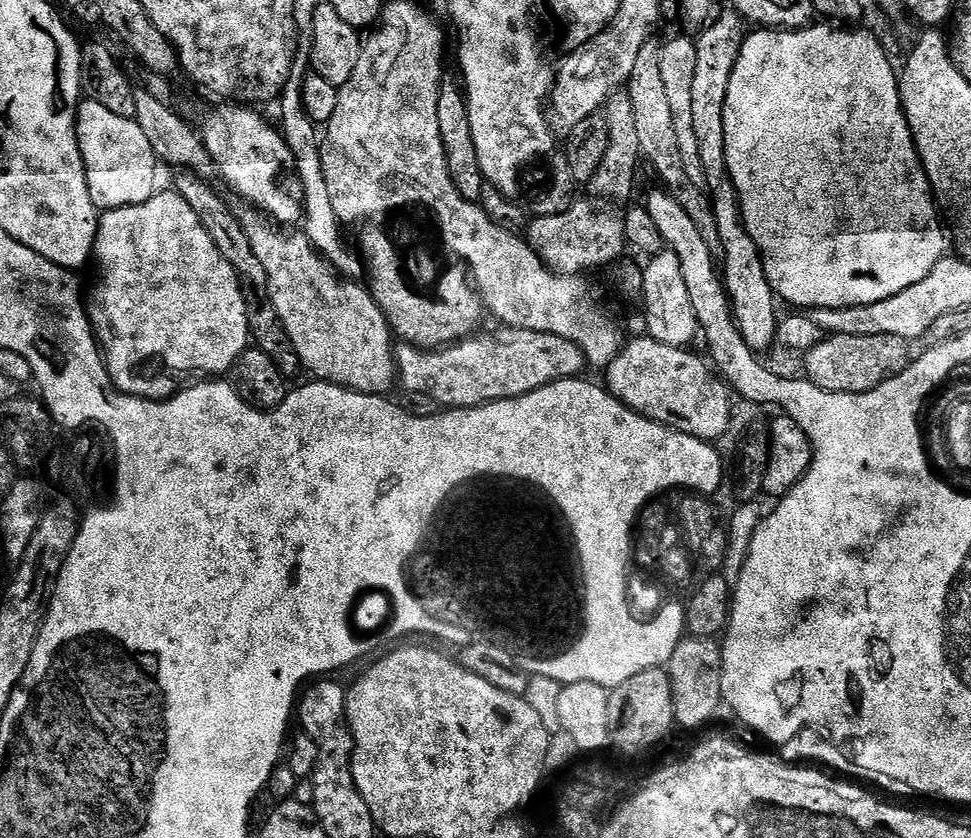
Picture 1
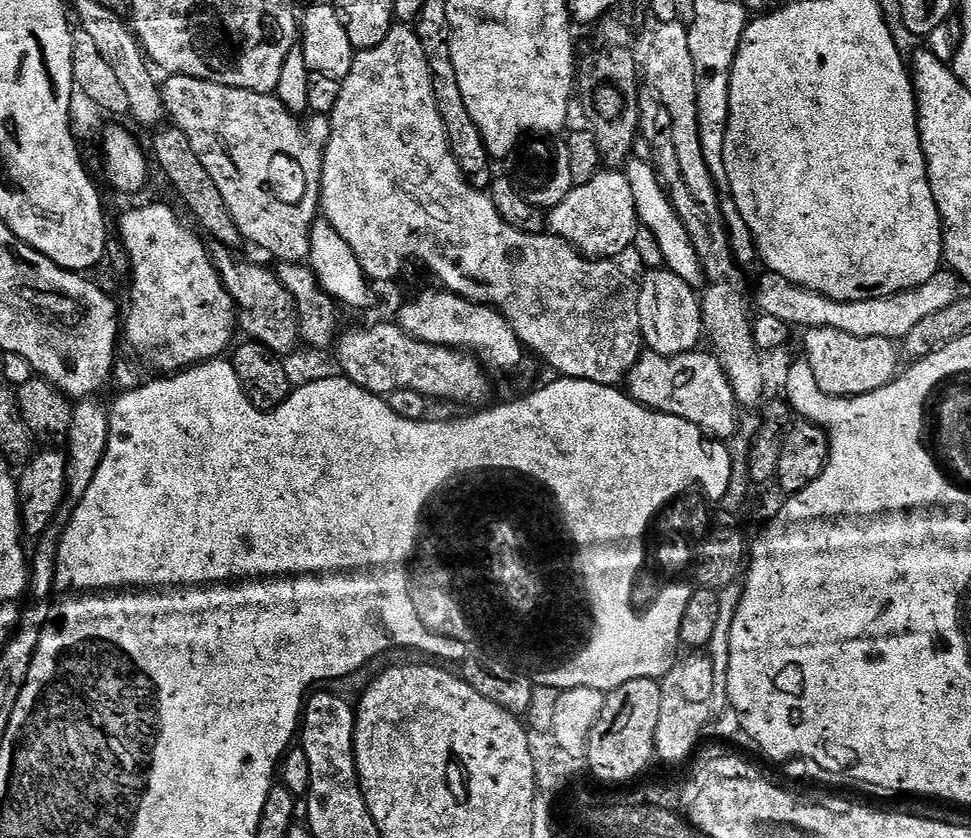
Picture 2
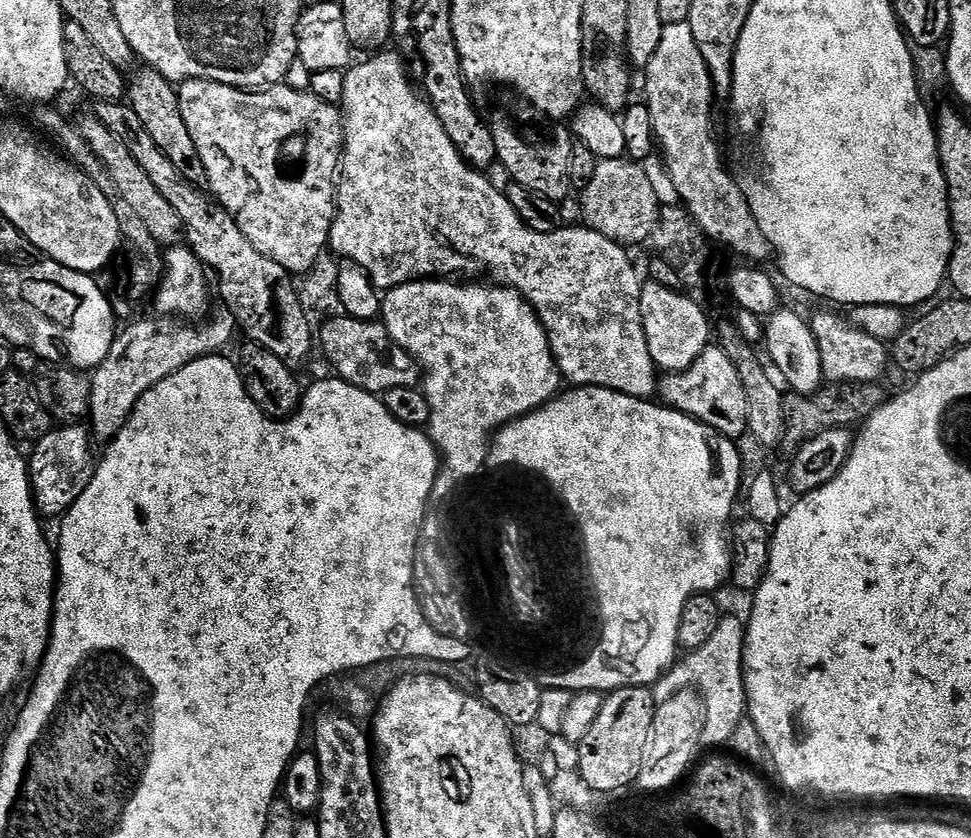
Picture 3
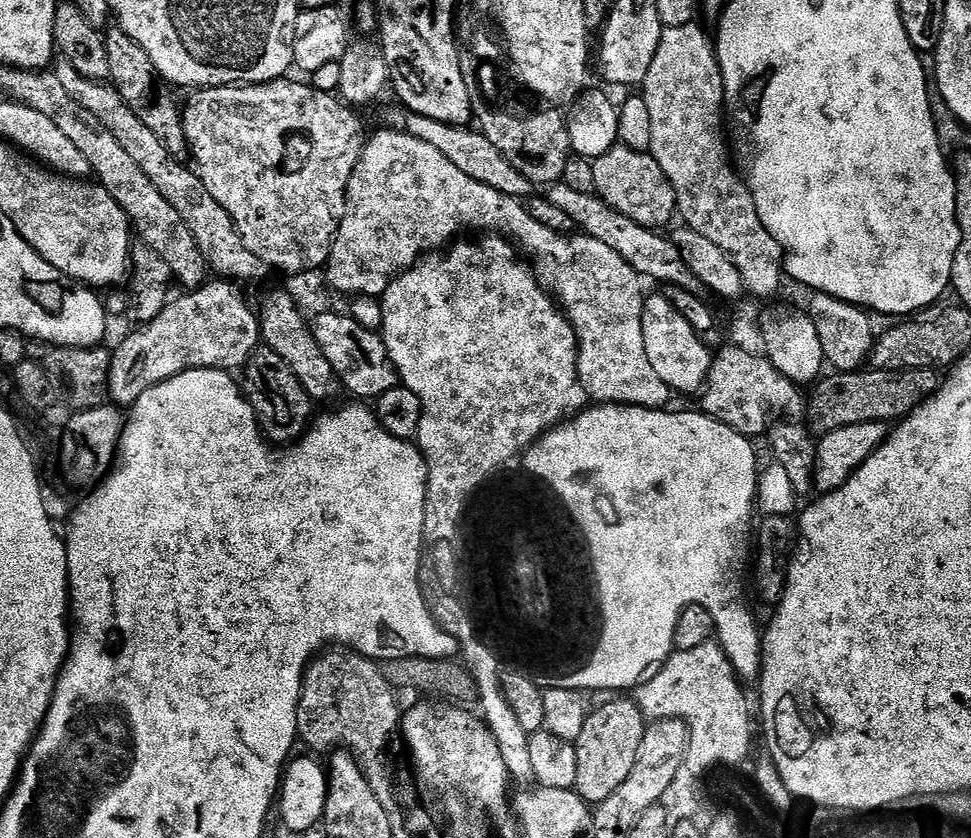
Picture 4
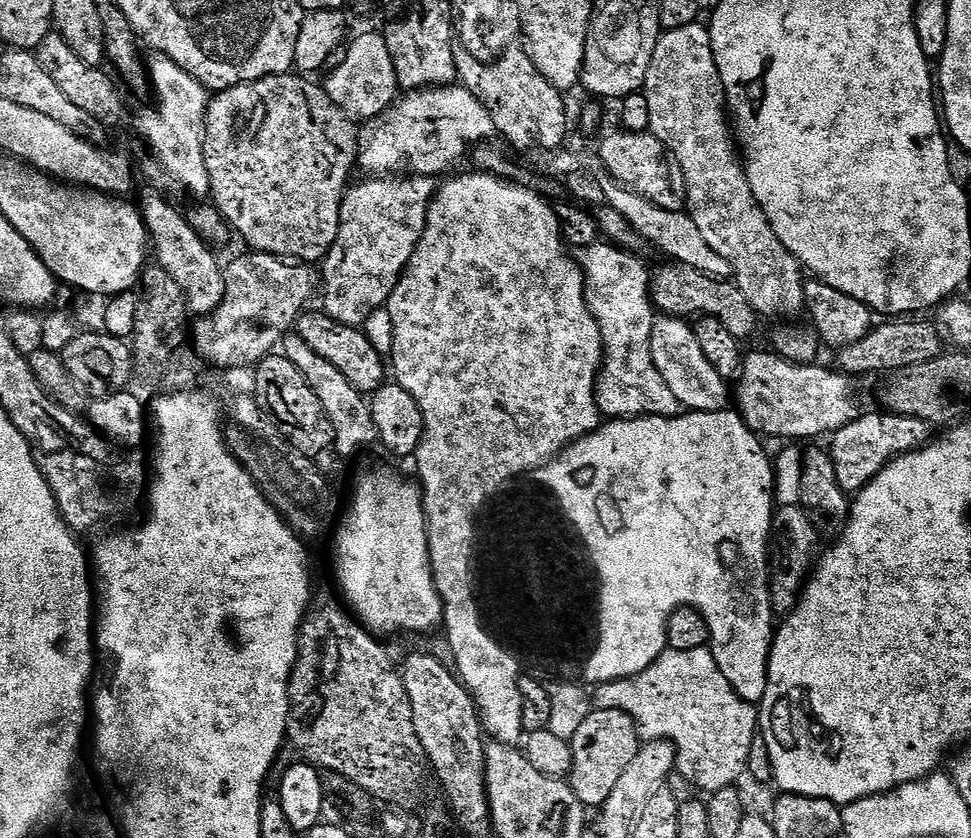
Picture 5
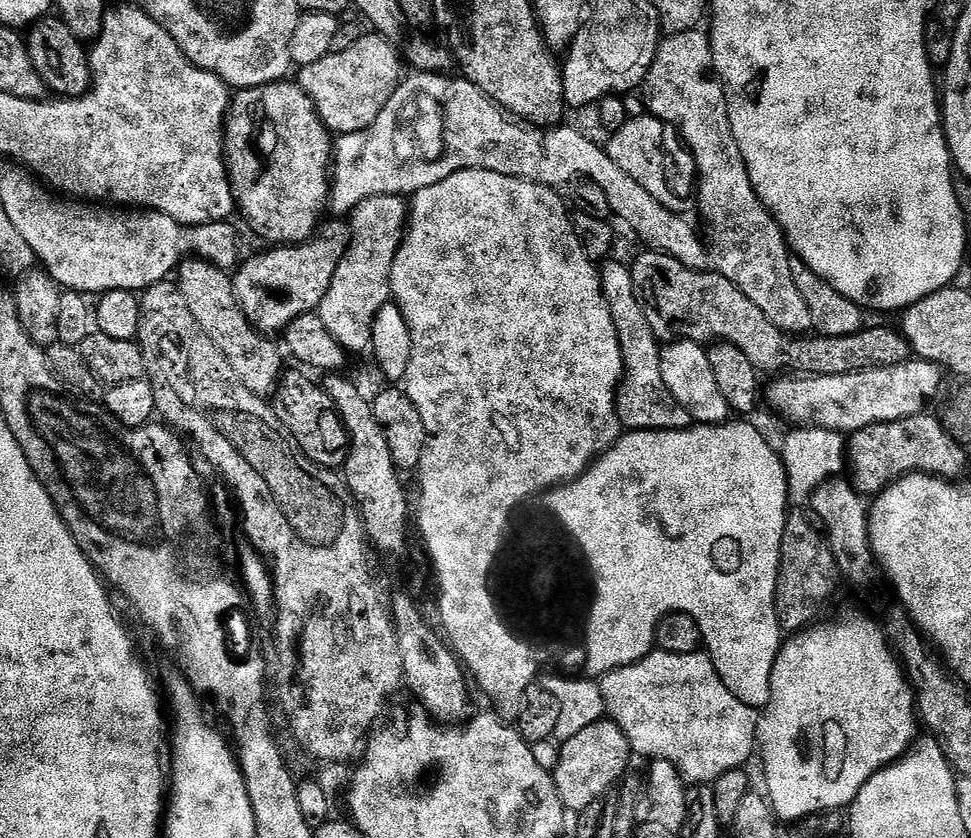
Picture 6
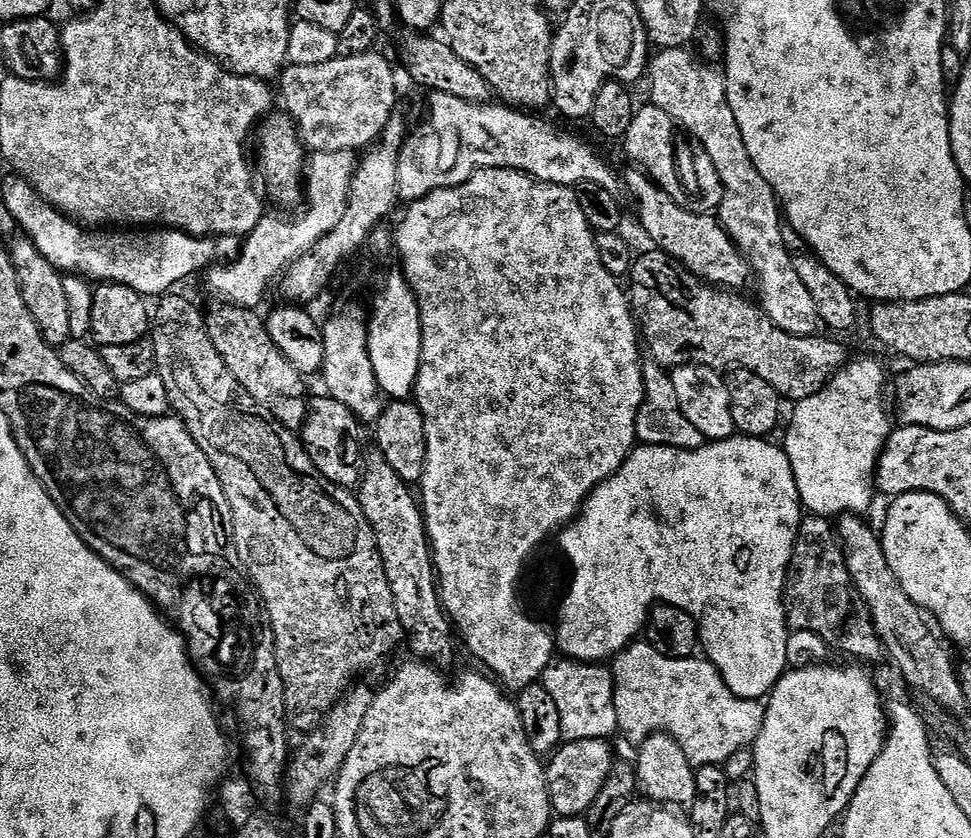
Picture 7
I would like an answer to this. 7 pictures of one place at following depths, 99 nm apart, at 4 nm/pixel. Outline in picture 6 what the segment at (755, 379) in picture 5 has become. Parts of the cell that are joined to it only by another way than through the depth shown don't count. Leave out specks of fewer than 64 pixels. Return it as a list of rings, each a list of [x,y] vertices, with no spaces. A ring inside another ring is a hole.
[[[910,358],[906,363],[898,366],[890,366],[889,368],[867,368],[866,370],[858,370],[850,374],[842,374],[841,376],[813,376],[811,374],[780,374],[775,377],[776,380],[772,385],[766,388],[766,404],[773,408],[780,416],[785,416],[792,423],[792,426],[811,426],[813,428],[828,428],[831,432],[839,432],[841,434],[851,434],[862,430],[866,426],[874,426],[875,424],[889,424],[890,422],[898,422],[905,420],[911,416],[921,415],[925,411],[924,408],[936,395],[940,392],[940,387],[944,384],[945,373],[939,364],[932,364],[929,360],[921,360],[919,358]]]

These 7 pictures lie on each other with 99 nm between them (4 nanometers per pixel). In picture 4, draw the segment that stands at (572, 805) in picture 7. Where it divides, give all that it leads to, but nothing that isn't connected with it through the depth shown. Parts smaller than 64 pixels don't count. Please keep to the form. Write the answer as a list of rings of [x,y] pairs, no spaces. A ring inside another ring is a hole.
[[[624,698],[609,699],[612,701],[602,705],[597,712],[596,709],[589,711],[586,726],[582,726],[582,734],[574,742],[577,754],[577,782],[574,791],[589,806],[597,806],[604,800],[609,800],[614,794],[614,790],[618,790],[618,786],[622,786],[622,782],[626,782],[626,778],[630,778],[630,770],[634,770],[638,758],[638,746],[642,746],[646,727],[642,710],[637,706],[635,699],[620,699]]]

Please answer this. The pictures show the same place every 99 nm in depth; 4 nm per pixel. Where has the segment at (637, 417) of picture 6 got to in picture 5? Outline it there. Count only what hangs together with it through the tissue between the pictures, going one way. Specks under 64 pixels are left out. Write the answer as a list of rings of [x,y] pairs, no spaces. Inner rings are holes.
[[[597,242],[579,253],[578,263],[584,271],[584,297],[588,303],[590,314],[598,322],[598,330],[604,343],[604,363],[600,366],[600,375],[596,377],[596,401],[600,407],[600,415],[604,418],[630,420],[637,416],[679,416],[682,405],[674,398],[672,391],[666,386],[662,374],[652,361],[650,338],[652,337],[652,321],[654,305],[650,299],[650,272],[633,253],[617,248],[611,242]]]

